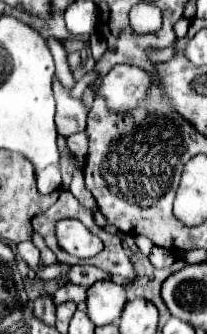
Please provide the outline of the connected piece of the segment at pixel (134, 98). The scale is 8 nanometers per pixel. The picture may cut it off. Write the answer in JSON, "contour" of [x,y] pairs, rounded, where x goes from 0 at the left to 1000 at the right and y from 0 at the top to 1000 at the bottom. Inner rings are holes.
{"contour":[[[565,192],[498,234],[488,281],[517,299],[517,317],[565,335],[643,329],[710,287],[729,234],[700,210],[623,192]]]}

